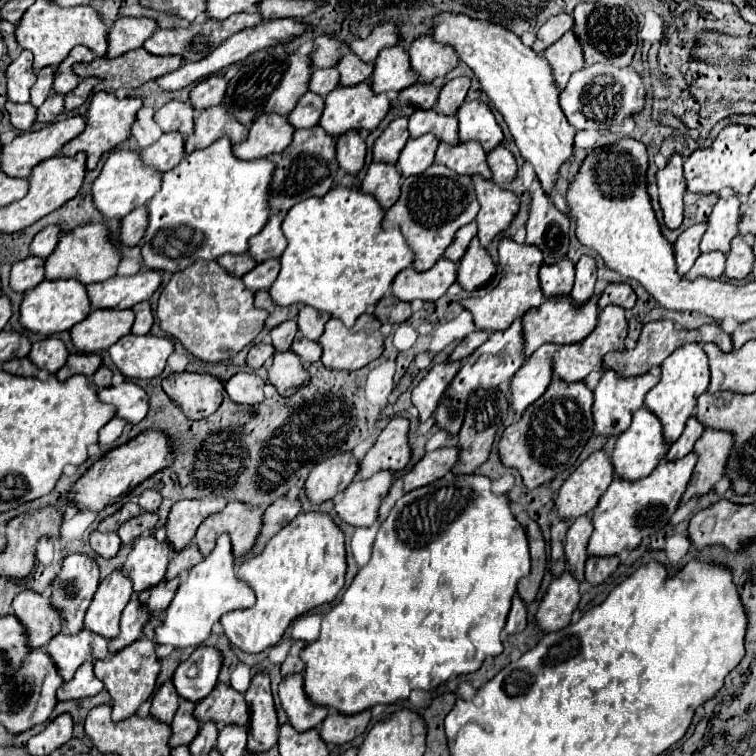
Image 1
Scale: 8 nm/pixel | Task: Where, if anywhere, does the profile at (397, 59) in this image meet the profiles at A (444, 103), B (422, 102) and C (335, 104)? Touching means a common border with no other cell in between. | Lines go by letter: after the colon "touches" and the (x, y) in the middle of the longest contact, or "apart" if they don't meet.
A: apart
B: touches (407, 87)
C: touches (377, 92)

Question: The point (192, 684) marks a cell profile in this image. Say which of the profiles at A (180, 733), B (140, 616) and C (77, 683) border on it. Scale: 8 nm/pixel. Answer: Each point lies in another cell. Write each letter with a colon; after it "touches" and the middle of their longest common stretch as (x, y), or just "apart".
A: touches (188, 700)
B: apart
C: apart

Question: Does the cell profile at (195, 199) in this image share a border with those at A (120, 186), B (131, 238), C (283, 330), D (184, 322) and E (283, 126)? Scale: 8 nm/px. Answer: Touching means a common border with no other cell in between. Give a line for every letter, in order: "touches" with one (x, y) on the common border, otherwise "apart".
A: touches (158, 189)
B: touches (146, 223)
C: apart
D: touches (194, 262)
E: touches (245, 159)

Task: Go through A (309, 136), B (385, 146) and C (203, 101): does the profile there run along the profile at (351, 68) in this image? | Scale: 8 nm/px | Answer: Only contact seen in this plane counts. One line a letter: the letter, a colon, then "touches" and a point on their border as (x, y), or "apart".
A: apart
B: apart
C: apart

